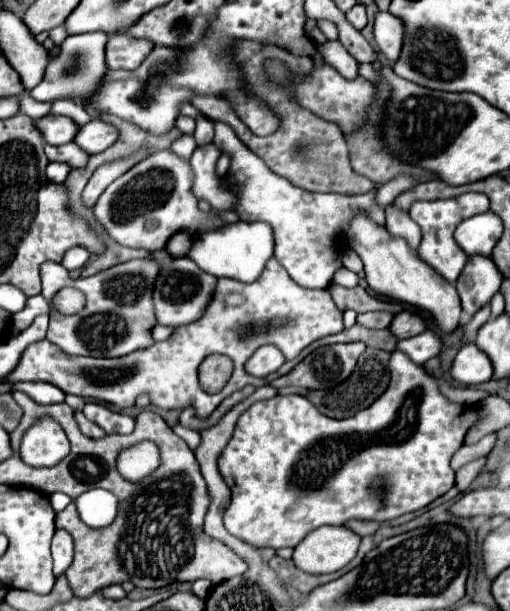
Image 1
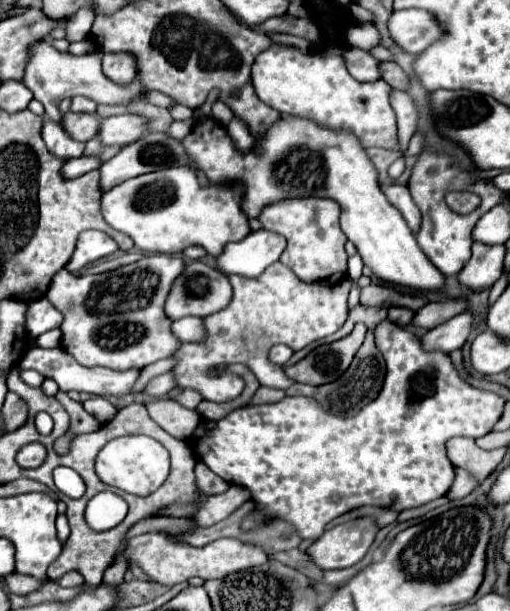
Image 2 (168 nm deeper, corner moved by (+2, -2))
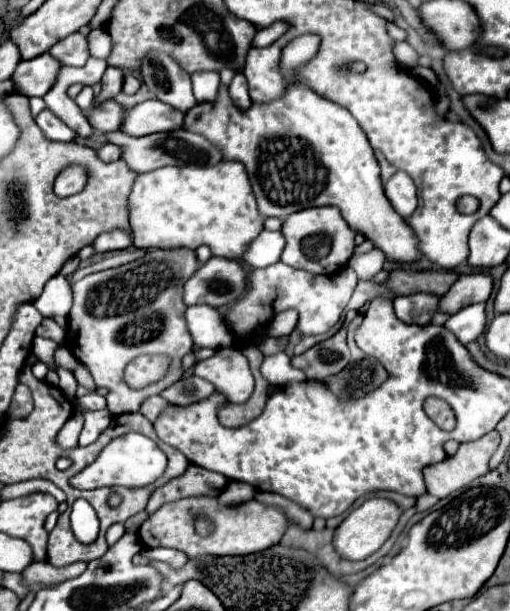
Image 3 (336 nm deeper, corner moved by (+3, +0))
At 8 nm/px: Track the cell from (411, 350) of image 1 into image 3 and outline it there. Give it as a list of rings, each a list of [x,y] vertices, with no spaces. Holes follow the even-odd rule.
[[[480,302],[480,304],[462,308],[460,312],[452,314],[444,326],[452,330],[462,344],[468,344],[480,338],[486,328],[486,304]]]

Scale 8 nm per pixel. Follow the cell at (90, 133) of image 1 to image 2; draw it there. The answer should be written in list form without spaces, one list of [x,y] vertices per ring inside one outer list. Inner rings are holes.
[[[127,114],[127,116],[111,116],[103,118],[99,126],[97,138],[101,140],[103,146],[125,146],[135,142],[143,132],[147,124],[145,118]]]

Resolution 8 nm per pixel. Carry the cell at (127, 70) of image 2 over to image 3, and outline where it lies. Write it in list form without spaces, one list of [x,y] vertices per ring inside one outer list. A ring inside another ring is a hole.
[[[110,66],[104,76],[102,76],[102,92],[94,98],[94,104],[92,106],[98,106],[110,98],[114,98],[120,90],[122,90],[122,82],[124,82],[124,72]]]

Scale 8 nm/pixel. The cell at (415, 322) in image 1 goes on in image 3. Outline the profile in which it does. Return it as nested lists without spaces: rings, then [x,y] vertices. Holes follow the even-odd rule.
[[[472,272],[472,274],[462,274],[456,284],[442,296],[440,300],[440,310],[454,314],[464,306],[476,304],[476,302],[486,302],[492,294],[492,276],[484,272]]]

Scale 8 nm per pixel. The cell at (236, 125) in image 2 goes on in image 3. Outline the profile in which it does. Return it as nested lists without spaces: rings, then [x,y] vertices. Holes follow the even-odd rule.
[[[238,72],[234,76],[234,80],[230,82],[230,96],[234,100],[234,104],[242,110],[246,110],[252,102],[250,102],[250,96],[248,96],[248,84],[246,84],[246,76],[242,72]]]

